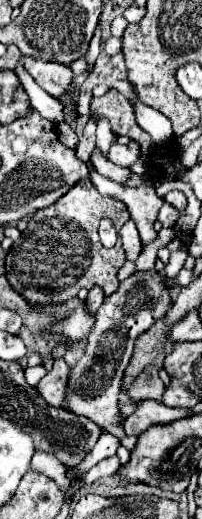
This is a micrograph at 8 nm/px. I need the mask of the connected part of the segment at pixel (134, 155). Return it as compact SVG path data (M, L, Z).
M130 141L130 145L118 145L114 143L110 147L110 153L108 153L108 159L120 167L132 167L134 161L140 157L140 145L136 141Z

